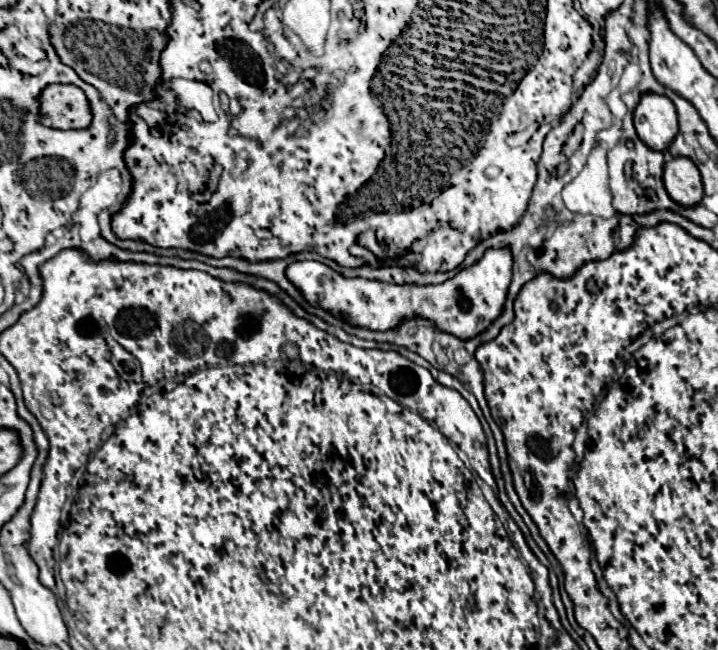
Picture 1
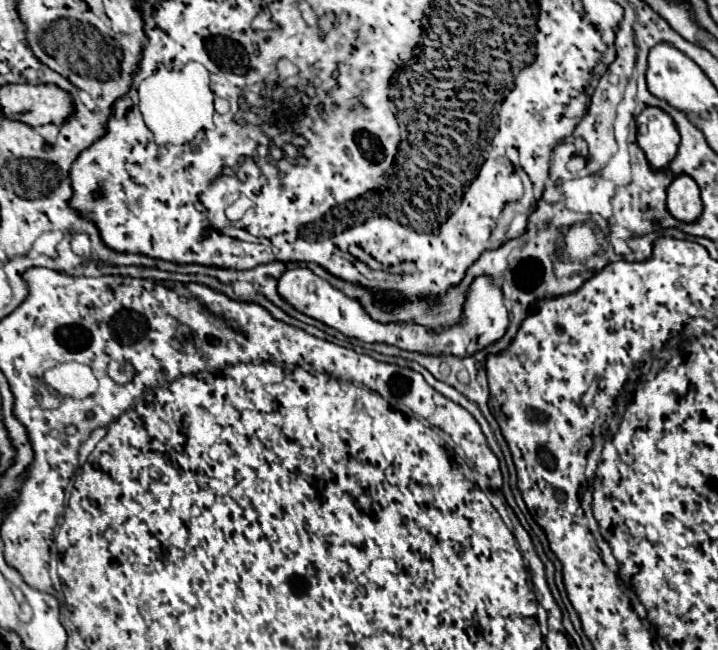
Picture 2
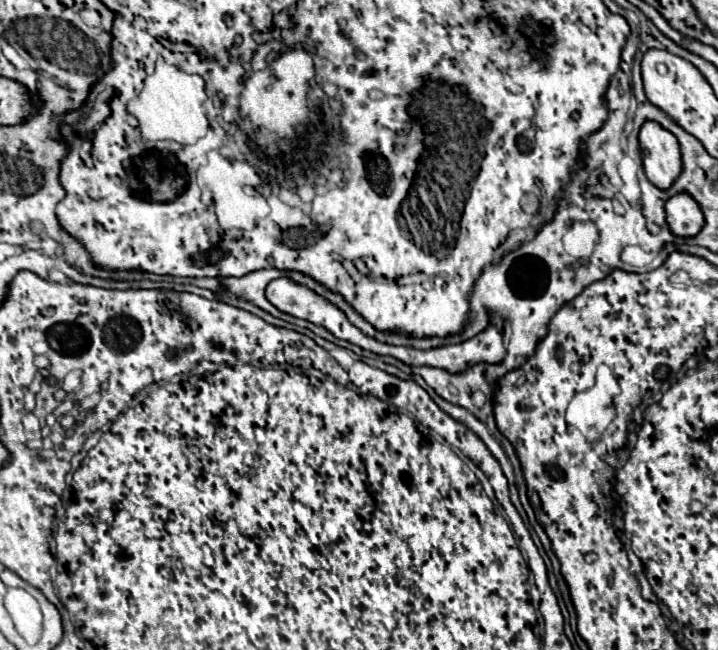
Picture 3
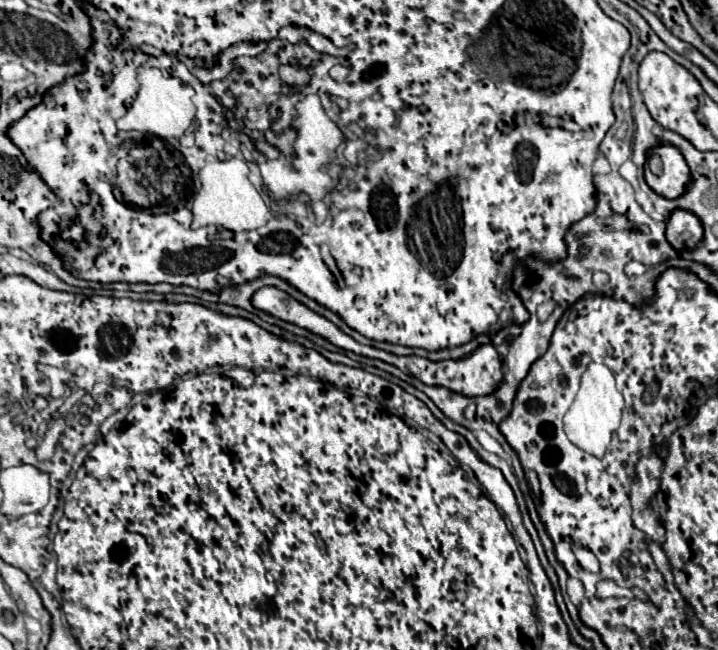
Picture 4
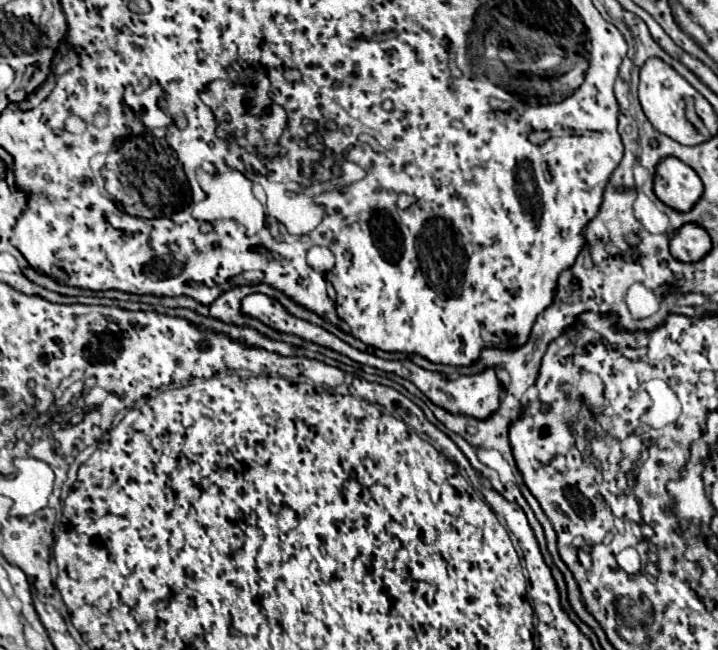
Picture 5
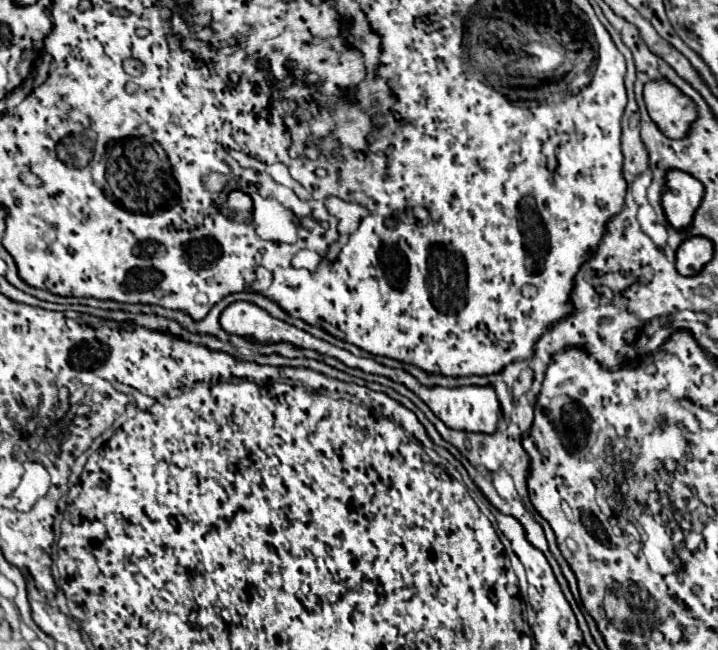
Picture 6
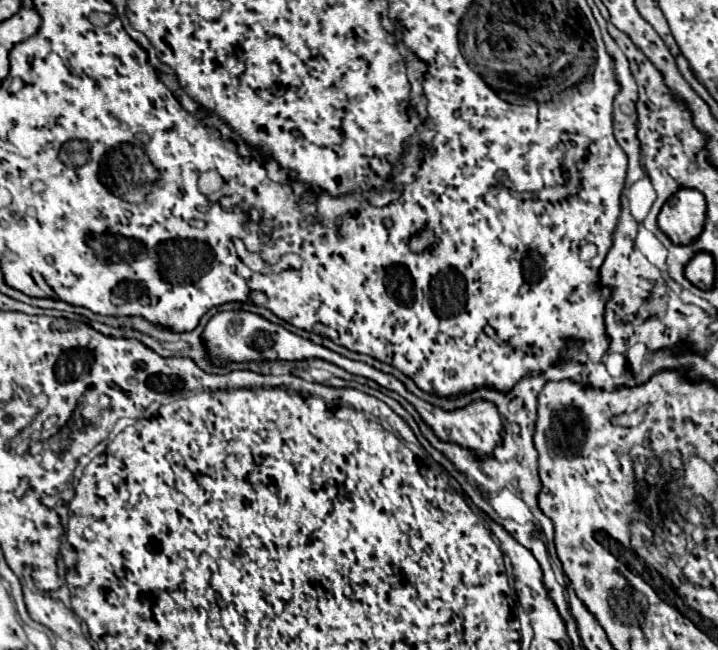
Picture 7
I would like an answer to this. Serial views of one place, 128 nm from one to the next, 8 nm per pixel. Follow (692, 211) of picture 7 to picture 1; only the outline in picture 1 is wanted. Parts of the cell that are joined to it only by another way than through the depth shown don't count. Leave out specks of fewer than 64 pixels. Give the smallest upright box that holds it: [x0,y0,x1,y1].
[634,92,678,150]

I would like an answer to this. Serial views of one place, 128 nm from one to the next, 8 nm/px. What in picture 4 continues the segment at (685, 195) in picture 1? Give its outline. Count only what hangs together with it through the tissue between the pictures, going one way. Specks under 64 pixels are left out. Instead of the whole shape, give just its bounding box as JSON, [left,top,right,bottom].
[666,208,702,250]

